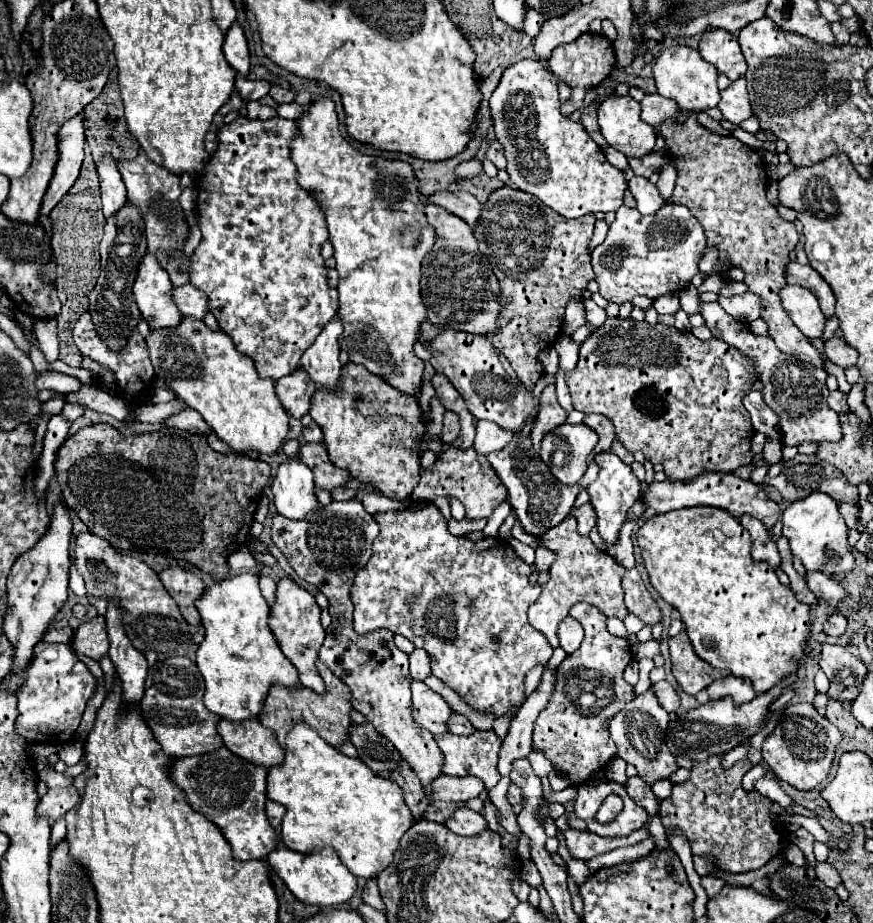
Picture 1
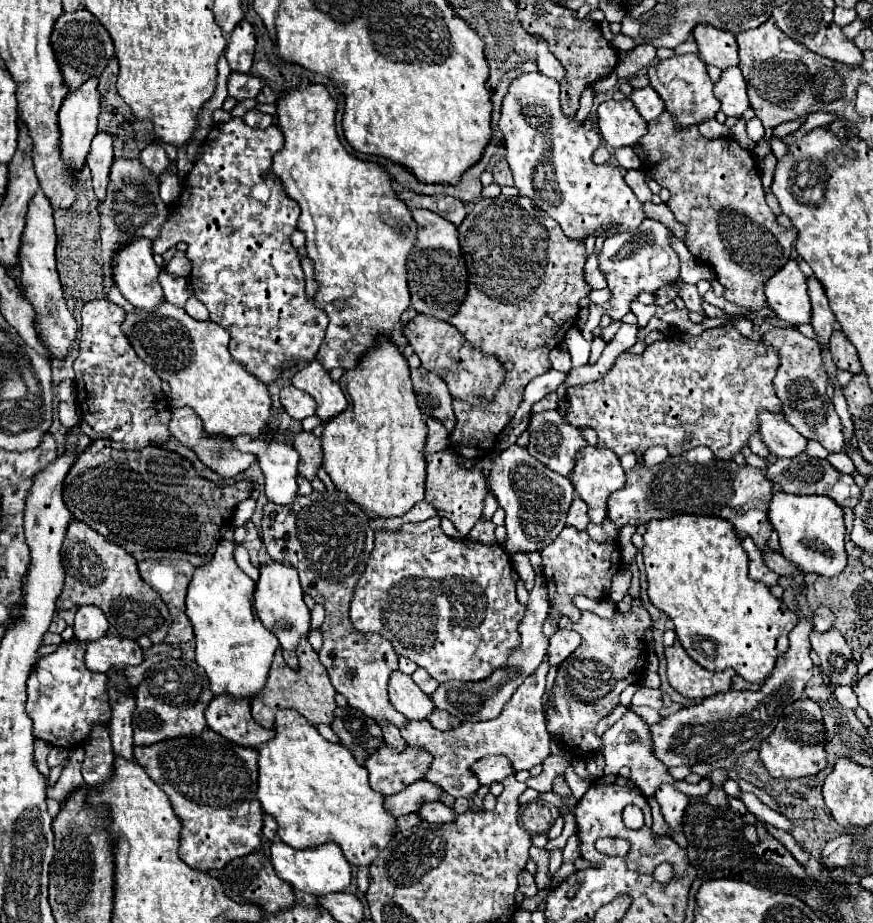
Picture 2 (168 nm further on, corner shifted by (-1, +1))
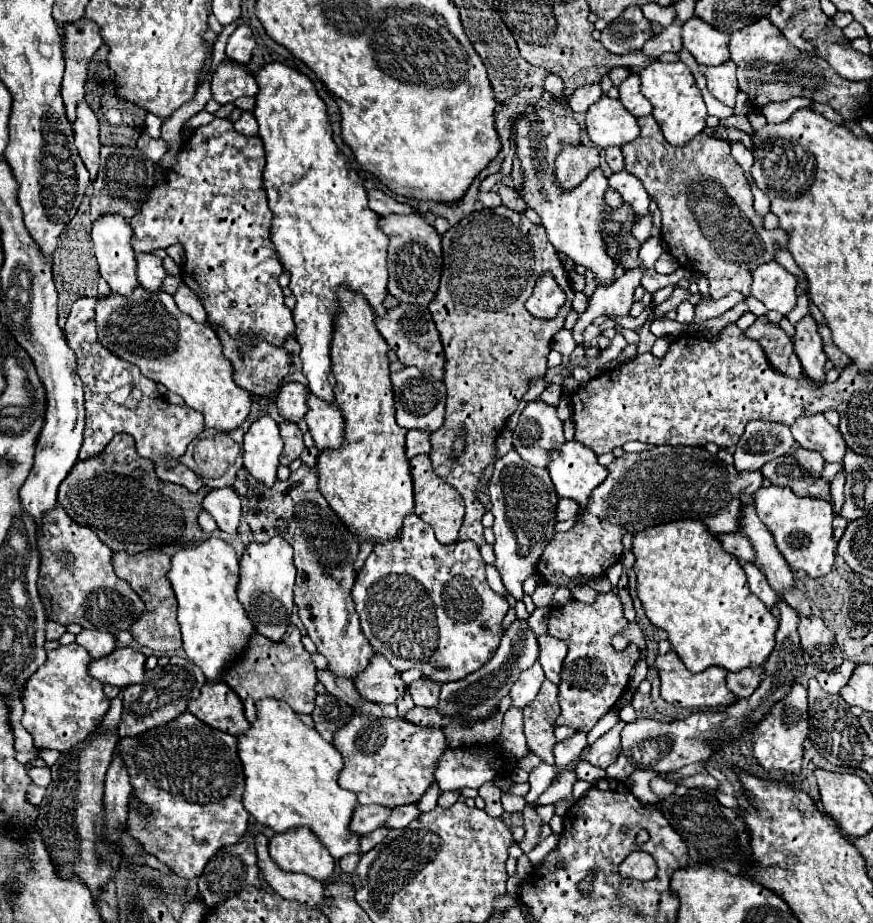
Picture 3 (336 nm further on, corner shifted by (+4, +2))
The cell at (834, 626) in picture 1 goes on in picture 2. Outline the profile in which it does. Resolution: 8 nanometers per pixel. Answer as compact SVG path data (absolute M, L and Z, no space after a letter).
M819 606L813 614L813 624L815 624L815 630L817 632L827 632L833 628L833 622L835 622L835 614L825 608L825 606Z

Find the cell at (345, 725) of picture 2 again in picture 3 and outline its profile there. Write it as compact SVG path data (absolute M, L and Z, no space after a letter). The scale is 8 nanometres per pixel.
M324 693L316 697L316 707L312 711L312 719L314 719L314 729L326 739L332 741L334 733L344 727L344 723L352 717L352 707L348 703L344 703L342 699Z

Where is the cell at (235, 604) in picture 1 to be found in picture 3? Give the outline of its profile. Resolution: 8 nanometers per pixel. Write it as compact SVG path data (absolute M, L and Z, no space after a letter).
M210 537L200 545L180 549L170 557L168 579L178 599L178 623L188 659L202 669L206 679L220 679L220 671L234 665L254 633L254 625L236 597L238 557L234 547Z

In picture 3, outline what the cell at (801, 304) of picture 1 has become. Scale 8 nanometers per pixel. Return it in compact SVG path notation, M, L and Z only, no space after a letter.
M776 261L764 263L752 271L752 291L758 301L768 309L774 309L782 315L790 313L796 305L796 277L790 275Z

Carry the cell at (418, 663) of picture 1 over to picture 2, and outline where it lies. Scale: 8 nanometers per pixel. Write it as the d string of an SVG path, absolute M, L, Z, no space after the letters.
M417 668L411 678L413 678L413 682L415 682L425 694L433 694L433 692L437 690L437 686L439 686L439 684L429 676L429 672L427 672L425 668Z

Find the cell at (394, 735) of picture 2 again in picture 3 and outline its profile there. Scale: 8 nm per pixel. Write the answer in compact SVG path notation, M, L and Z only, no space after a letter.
M326 669L326 671L318 671L316 677L318 677L318 681L328 689L328 693L338 695L338 697L344 699L350 707L358 707L358 709L362 709L364 713L370 711L372 715L382 715L382 709L380 709L378 705L374 705L374 703L370 703L370 701L366 701L366 699L362 699L362 697L358 695L352 679L338 677L338 675L334 675L332 671L328 671L328 669Z

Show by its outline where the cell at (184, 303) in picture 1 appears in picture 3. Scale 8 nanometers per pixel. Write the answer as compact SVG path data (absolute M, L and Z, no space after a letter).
M138 253L136 267L138 267L138 283L148 291L158 291L162 285L162 279L166 277L162 259L152 253Z

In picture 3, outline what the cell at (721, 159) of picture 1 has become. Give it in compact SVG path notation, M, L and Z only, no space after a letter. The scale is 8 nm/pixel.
M652 115L640 117L640 135L638 139L622 145L624 169L638 177L648 191L648 195L658 203L662 211L662 239L668 247L668 253L680 263L682 269L698 275L704 275L710 285L710 297L720 299L730 291L740 291L750 295L752 271L756 265L768 263L774 259L774 245L786 247L788 235L782 229L766 231L762 227L762 217L752 207L752 191L744 179L742 167L730 155L730 143L698 133L684 147L672 147L666 143L658 123Z

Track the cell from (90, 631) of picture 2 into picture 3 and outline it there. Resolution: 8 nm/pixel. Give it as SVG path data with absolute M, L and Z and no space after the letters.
M82 629L82 633L76 635L76 643L82 645L94 659L110 655L110 651L116 649L114 635L100 633L100 631L88 631L88 629Z

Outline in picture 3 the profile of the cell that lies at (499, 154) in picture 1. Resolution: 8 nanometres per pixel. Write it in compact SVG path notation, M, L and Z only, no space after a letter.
M500 187L498 195L502 197L502 205L506 205L508 209L524 215L526 213L526 203L520 199L520 195L516 195L516 191L512 191L510 187Z

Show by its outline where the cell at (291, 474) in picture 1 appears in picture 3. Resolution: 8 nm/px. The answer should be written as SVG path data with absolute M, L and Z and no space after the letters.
M260 415L244 435L244 469L258 481L264 481L264 485L272 487L276 481L282 447L284 443L280 439L276 421L270 415Z

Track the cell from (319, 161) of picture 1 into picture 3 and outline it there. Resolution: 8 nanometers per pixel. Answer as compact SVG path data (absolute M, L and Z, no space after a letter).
M268 63L256 73L256 83L260 87L254 105L254 117L258 121L258 137L266 149L266 167L262 175L262 189L268 195L268 207L272 211L270 239L278 251L280 263L284 271L290 273L290 289L296 297L294 307L294 323L298 327L296 339L302 345L300 359L302 371L308 377L308 389L334 405L332 385L328 381L330 375L330 339L332 339L332 319L336 315L338 285L348 285L352 291L358 291L366 297L376 315L384 315L386 309L382 301L388 293L388 269L386 269L386 251L388 237L378 229L380 217L370 211L368 195L364 189L362 177L350 169L344 159L344 153L332 141L332 127L328 123L326 105L318 97L312 81L300 71L284 65L284 63Z

